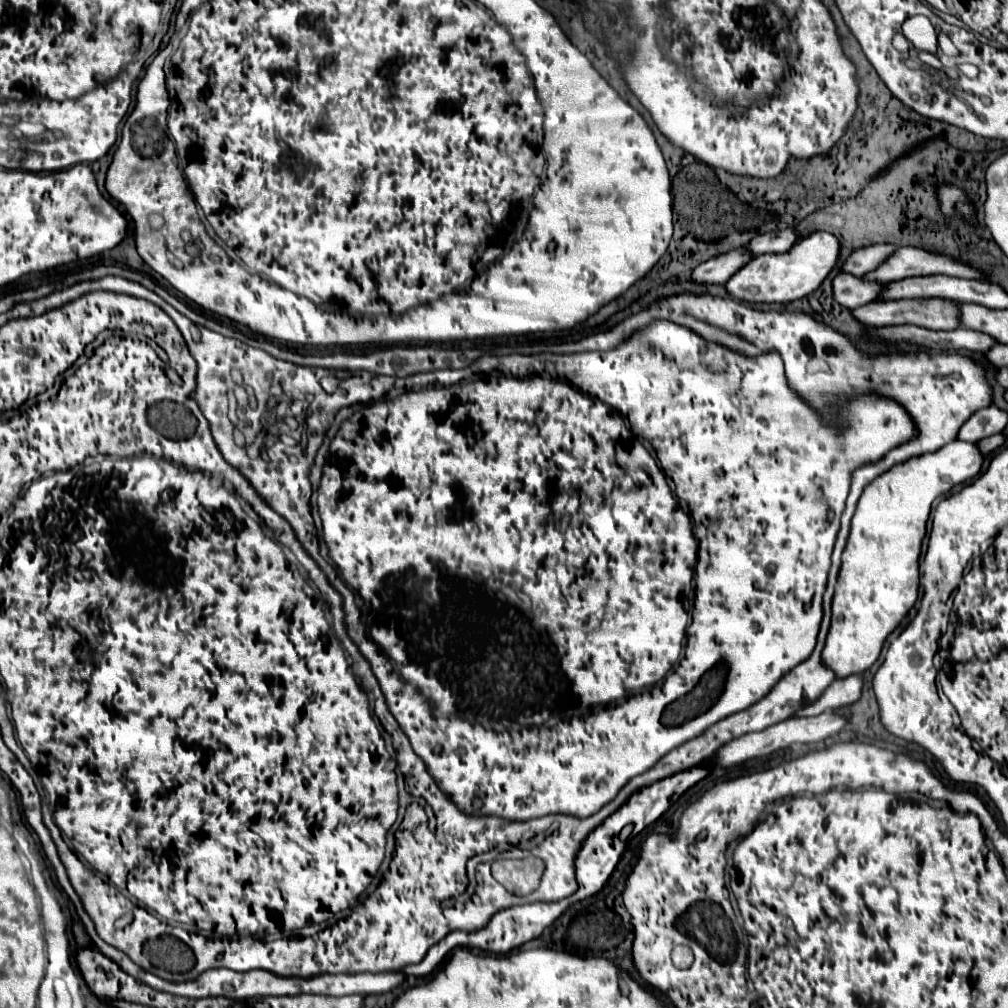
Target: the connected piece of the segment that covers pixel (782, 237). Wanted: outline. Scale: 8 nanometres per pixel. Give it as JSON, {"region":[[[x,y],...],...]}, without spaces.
{"region":[[[787,228],[787,230],[759,234],[749,244],[745,244],[745,248],[753,256],[761,256],[761,254],[781,254],[781,252],[789,250],[795,242],[797,242],[795,232],[791,228]]]}

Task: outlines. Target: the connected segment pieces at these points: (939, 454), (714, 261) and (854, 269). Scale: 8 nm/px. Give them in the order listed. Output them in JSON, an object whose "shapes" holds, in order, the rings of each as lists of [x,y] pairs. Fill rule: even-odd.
{"shapes":[[[[955,440],[939,448],[937,452],[921,454],[917,458],[909,458],[899,466],[893,466],[885,474],[877,476],[863,490],[857,502],[855,516],[851,520],[851,534],[843,552],[843,564],[833,596],[831,628],[827,634],[825,648],[821,652],[823,666],[833,670],[837,680],[869,670],[871,664],[877,660],[885,638],[899,626],[901,618],[913,608],[919,588],[919,554],[925,538],[925,526],[927,526],[931,502],[937,496],[947,494],[953,486],[975,478],[979,474],[981,460],[983,456],[977,452],[975,444]]],[[[737,248],[699,264],[695,270],[691,270],[689,280],[695,284],[725,284],[727,278],[731,278],[731,274],[735,274],[735,270],[749,260],[751,254],[747,254],[745,248]]],[[[873,244],[873,246],[857,248],[847,256],[845,264],[841,266],[841,272],[863,276],[867,270],[875,270],[875,266],[879,266],[879,262],[895,250],[897,246],[891,246],[891,244]]]]}

